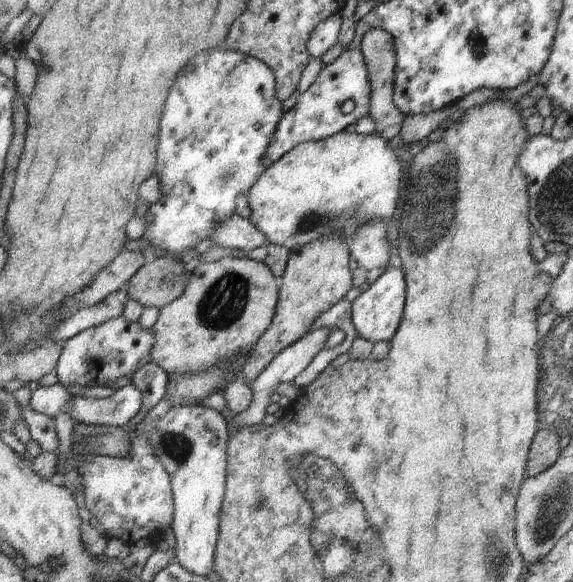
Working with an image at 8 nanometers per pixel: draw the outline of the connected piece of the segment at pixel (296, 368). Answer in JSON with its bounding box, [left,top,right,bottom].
[228,328,333,432]

